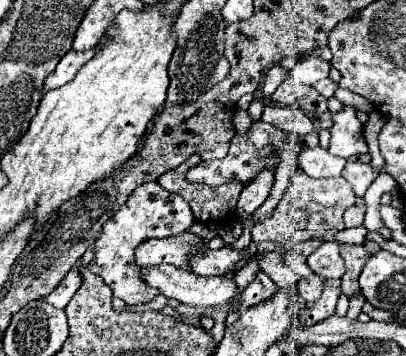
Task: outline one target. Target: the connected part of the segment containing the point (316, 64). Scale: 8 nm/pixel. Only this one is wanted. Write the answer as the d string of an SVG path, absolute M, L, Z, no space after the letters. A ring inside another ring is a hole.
M305 56L297 66L295 72L301 76L305 84L315 84L329 76L329 64L321 60L321 56Z

